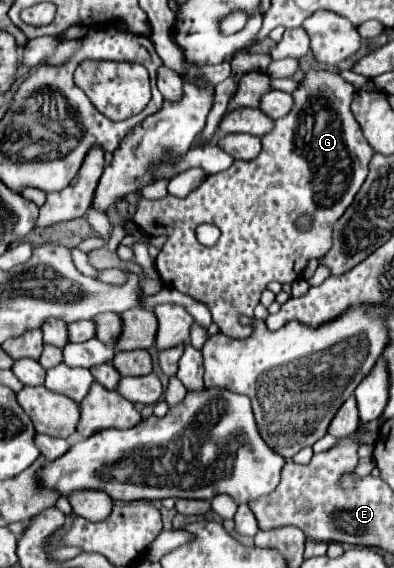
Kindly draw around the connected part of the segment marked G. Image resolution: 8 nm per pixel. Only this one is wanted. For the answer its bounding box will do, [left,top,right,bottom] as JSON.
[131,68,373,338]

